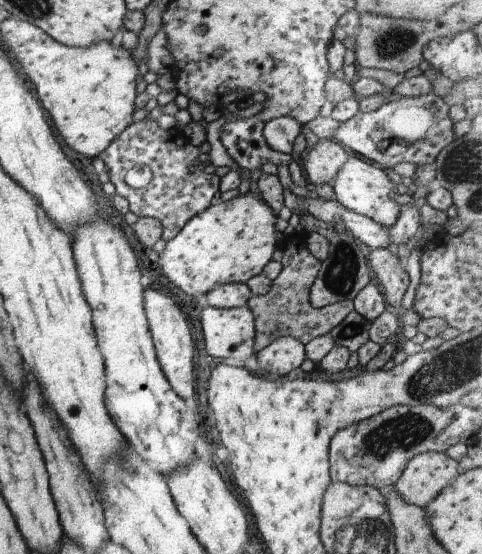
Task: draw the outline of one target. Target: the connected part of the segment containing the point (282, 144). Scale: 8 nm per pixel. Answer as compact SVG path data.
M281 116L265 123L263 135L272 150L292 154L294 139L301 132L301 124L290 116Z

